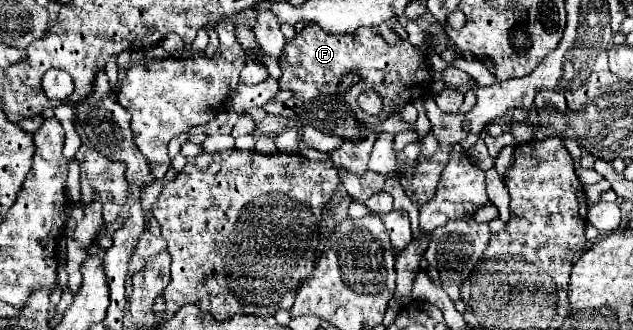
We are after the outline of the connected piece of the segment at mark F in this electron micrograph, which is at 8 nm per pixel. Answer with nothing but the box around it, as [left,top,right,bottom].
[279,24,431,124]

